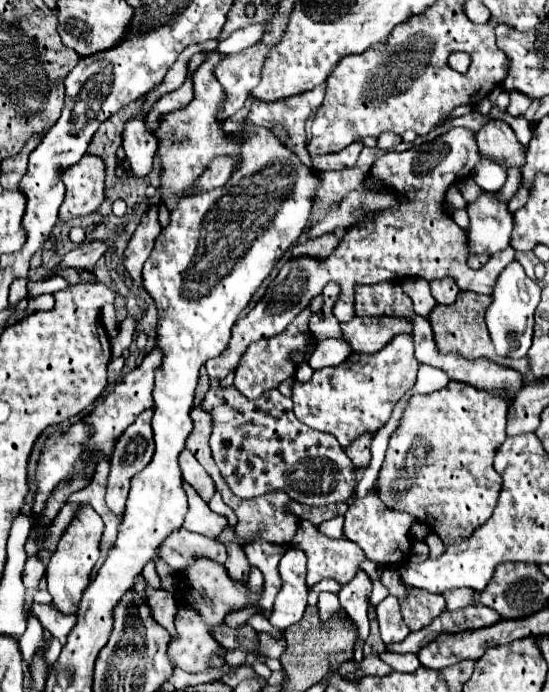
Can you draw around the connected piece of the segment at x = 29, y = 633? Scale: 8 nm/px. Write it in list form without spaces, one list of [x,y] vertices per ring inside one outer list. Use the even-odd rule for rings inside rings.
[[[36,616],[28,618],[28,626],[26,632],[20,636],[20,650],[22,650],[22,658],[26,664],[26,676],[28,676],[28,664],[32,660],[32,654],[38,646],[44,644],[44,636],[42,636],[42,624],[36,620]]]

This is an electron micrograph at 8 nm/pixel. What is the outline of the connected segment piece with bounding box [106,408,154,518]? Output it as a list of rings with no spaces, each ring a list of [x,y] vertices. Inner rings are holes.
[[[148,408],[142,414],[138,414],[134,424],[130,424],[122,432],[122,436],[118,438],[118,442],[114,446],[114,454],[110,458],[110,476],[108,476],[108,488],[106,488],[106,504],[120,518],[124,514],[126,496],[128,496],[128,488],[130,488],[130,478],[134,474],[138,474],[152,460],[152,454],[154,454],[154,438],[152,438],[150,418],[152,418],[152,408]]]

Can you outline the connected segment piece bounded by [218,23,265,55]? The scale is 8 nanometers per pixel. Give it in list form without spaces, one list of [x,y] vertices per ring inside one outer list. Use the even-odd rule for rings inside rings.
[[[265,24],[250,25],[244,29],[233,32],[226,40],[220,42],[218,50],[226,55],[241,52],[255,44],[263,35]]]

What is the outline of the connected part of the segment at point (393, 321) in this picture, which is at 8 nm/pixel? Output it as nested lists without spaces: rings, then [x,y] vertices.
[[[378,316],[378,318],[360,318],[342,324],[342,338],[352,346],[354,352],[360,354],[374,354],[390,342],[392,336],[398,332],[410,332],[412,320],[410,318],[396,318],[396,316]]]

